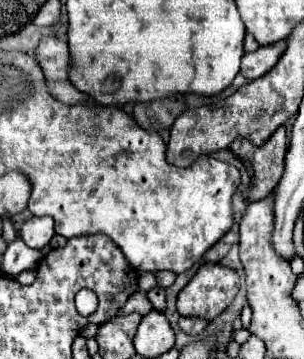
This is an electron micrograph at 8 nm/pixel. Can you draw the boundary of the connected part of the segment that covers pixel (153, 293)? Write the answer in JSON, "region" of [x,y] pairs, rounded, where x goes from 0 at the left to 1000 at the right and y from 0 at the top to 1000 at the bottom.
{"region":[[[507,799],[507,805],[493,805],[480,822],[487,822],[493,844],[507,850],[507,861],[520,861],[520,866],[539,866],[546,844],[539,844],[539,805],[533,805],[533,799]]]}

